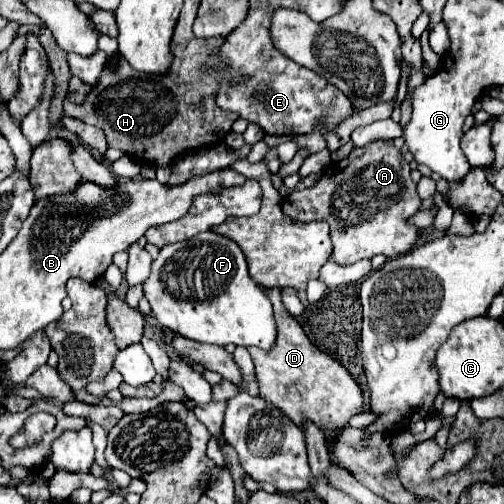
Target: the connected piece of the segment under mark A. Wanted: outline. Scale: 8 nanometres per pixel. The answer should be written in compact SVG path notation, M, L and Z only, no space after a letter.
M376 139L366 143L364 147L354 147L352 153L340 161L340 169L324 173L316 185L304 191L294 191L282 201L282 209L288 217L296 221L316 221L324 219L330 225L330 237L334 243L332 261L340 265L350 265L360 259L370 259L378 253L388 259L404 255L422 235L422 229L408 225L408 219L418 213L422 207L422 199L416 193L416 183L410 179L410 165L402 157L400 149L394 147L392 139Z

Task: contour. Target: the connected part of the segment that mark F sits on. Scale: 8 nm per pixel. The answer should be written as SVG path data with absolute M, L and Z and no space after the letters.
M204 231L196 239L162 247L142 287L156 321L178 331L182 337L218 347L230 343L238 347L254 345L264 351L270 351L276 343L270 299L248 275L242 249L220 233Z

